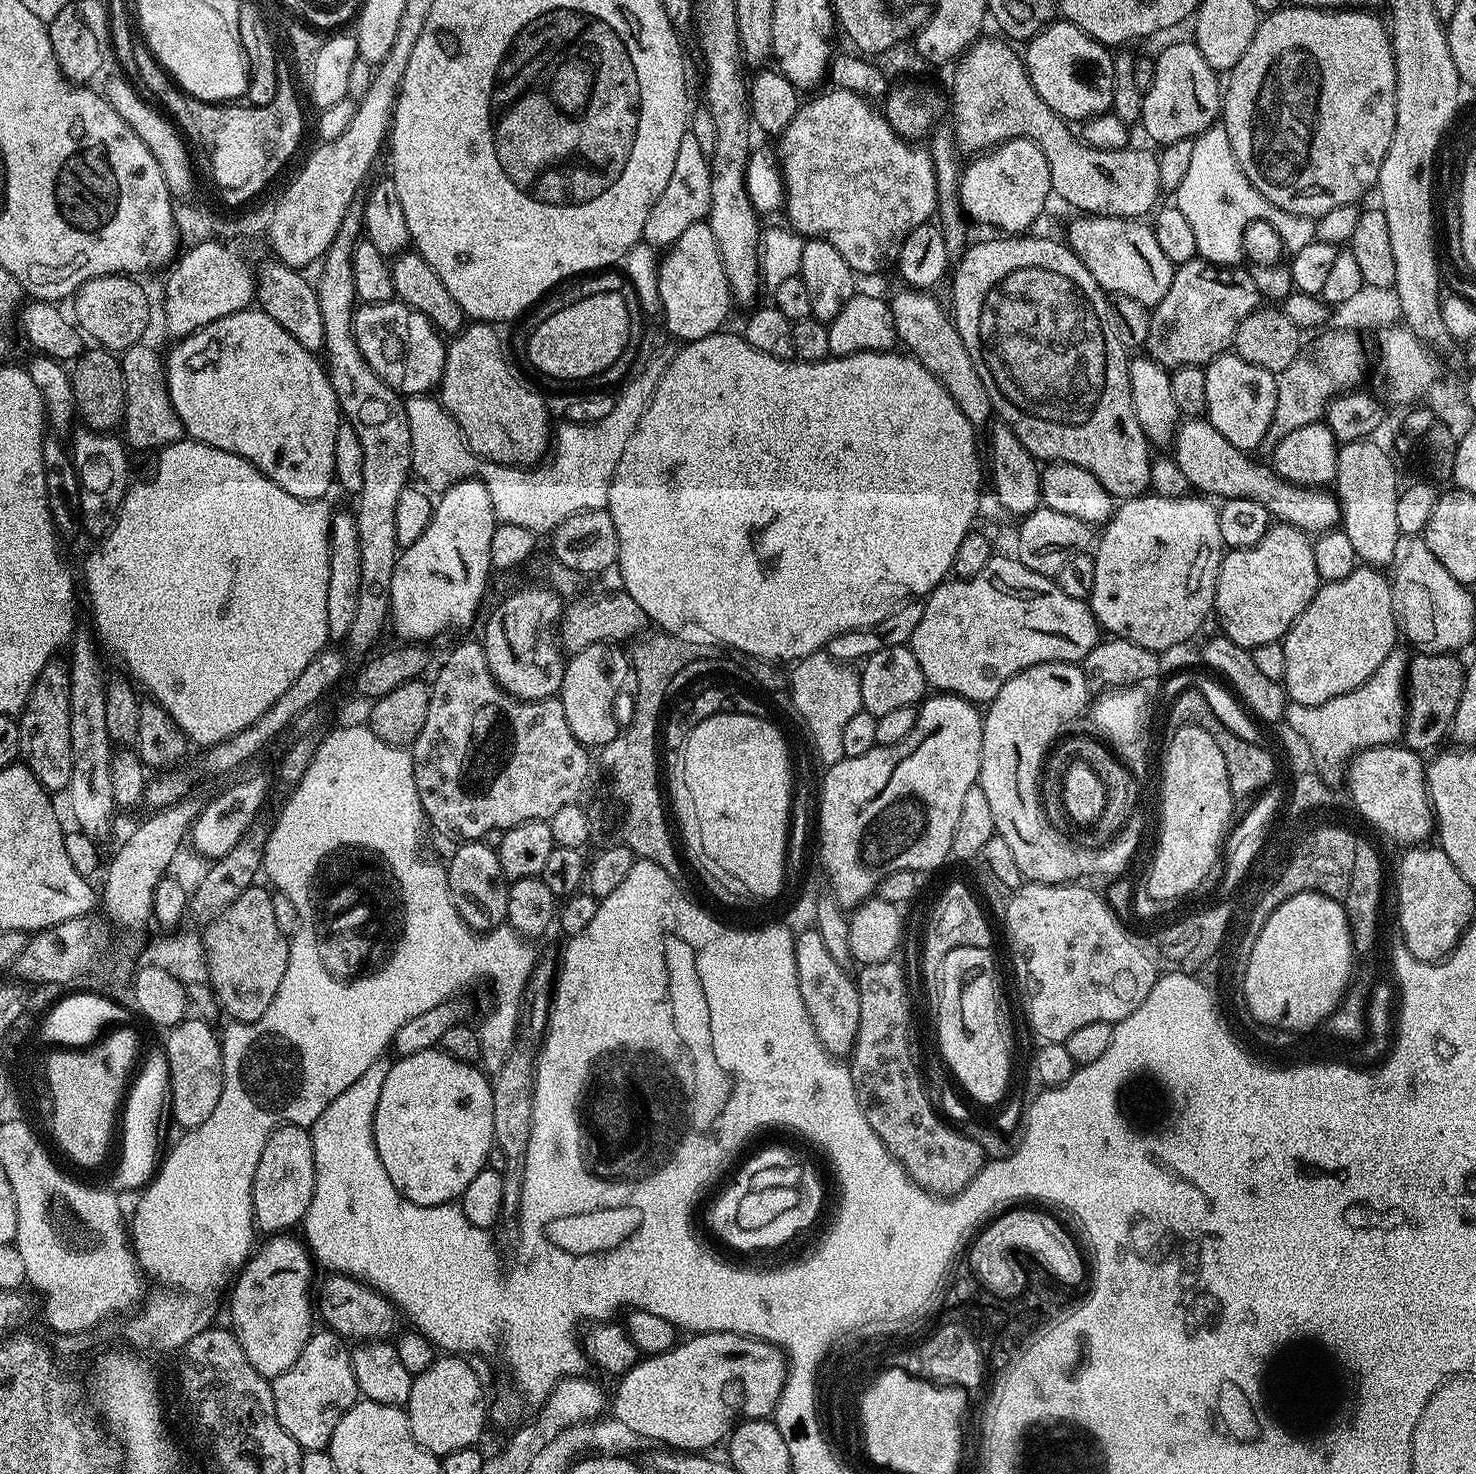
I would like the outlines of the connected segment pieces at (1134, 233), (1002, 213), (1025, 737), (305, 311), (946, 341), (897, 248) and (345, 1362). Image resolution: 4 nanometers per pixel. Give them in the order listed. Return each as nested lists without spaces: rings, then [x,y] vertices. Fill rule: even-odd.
[[[1081,215],[1080,220],[1068,224],[1067,243],[1080,261],[1094,274],[1094,282],[1108,294],[1126,294],[1126,298],[1138,298],[1138,302],[1154,306],[1166,298],[1174,266],[1170,258],[1158,247],[1151,223],[1127,216]]]
[[[1021,134],[1015,140],[1008,140],[977,155],[968,165],[963,165],[959,173],[959,198],[963,215],[973,224],[989,224],[992,228],[1001,228],[1004,234],[1024,234],[1028,228],[1044,212],[1048,204],[1048,196],[1053,195],[1050,166],[1046,162],[1046,154],[1039,143],[1036,144],[1027,135]]]
[[[1039,664],[1010,678],[1006,686],[998,690],[996,697],[987,705],[988,712],[986,708],[982,716],[984,733],[978,783],[982,790],[986,790],[990,810],[994,813],[996,835],[1004,839],[1006,846],[1010,846],[1021,877],[1033,884],[1070,884],[1081,875],[1081,853],[1072,849],[1071,842],[1063,836],[1059,827],[1044,824],[1044,816],[1040,816],[1040,808],[1036,808],[1036,784],[1032,784],[1032,780],[1036,780],[1036,760],[1040,760],[1040,752],[1044,752],[1048,736],[1059,737],[1064,724],[1070,723],[1084,707],[1089,707],[1088,691],[1090,685],[1083,667],[1075,664]]]
[[[278,260],[264,265],[257,273],[255,297],[259,309],[274,318],[296,341],[301,342],[304,349],[313,353],[323,349],[325,331],[315,285],[299,269],[290,268]]]
[[[904,286],[901,289],[901,292],[890,296],[897,341],[901,345],[905,344],[903,347],[916,357],[916,361],[926,366],[926,370],[930,370],[930,374],[934,374],[938,382],[942,382],[950,398],[958,402],[958,410],[966,414],[972,425],[981,426],[980,424],[984,423],[987,425],[994,416],[990,394],[986,394],[986,386],[982,383],[978,370],[974,370],[974,362],[970,358],[970,353],[966,351],[951,315],[932,297],[931,291],[911,286]]]
[[[837,86],[831,90],[833,92],[824,92],[821,96],[814,97],[813,100],[805,99],[801,103],[800,109],[794,114],[794,118],[786,126],[786,130],[779,133],[778,163],[780,172],[784,176],[784,204],[782,208],[784,212],[788,211],[788,220],[792,223],[790,228],[793,233],[804,238],[830,242],[830,246],[834,246],[834,250],[838,250],[838,254],[842,254],[842,258],[846,258],[846,262],[857,274],[880,272],[883,268],[890,267],[891,264],[893,267],[899,261],[902,242],[906,242],[910,233],[918,226],[927,224],[933,219],[934,213],[937,211],[935,164],[929,149],[923,143],[909,142],[899,136],[891,128],[883,111],[876,109],[875,112],[872,109],[875,107],[863,96]]]
[[[331,1330],[323,1331],[313,1331],[302,1354],[298,1354],[298,1362],[271,1381],[278,1422],[304,1452],[325,1451],[334,1438],[334,1426],[358,1402],[352,1348],[344,1337]]]

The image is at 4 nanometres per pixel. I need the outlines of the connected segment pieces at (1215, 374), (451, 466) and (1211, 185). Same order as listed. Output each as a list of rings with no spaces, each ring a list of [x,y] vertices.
[[[1225,354],[1216,357],[1204,368],[1206,374],[1206,419],[1213,424],[1234,446],[1241,450],[1259,449],[1262,438],[1270,426],[1270,418],[1274,418],[1274,398],[1276,397],[1276,376],[1266,371],[1262,366],[1254,366],[1235,354]]]
[[[417,394],[404,400],[406,418],[410,422],[410,446],[412,447],[412,471],[425,480],[429,489],[443,490],[459,480],[477,475],[478,457],[464,441],[464,434],[454,422],[439,399],[432,394]]]
[[[1217,122],[1207,128],[1192,141],[1192,145],[1194,150],[1190,153],[1190,166],[1186,169],[1186,178],[1182,178],[1182,186],[1178,186],[1174,193],[1174,207],[1182,210],[1182,215],[1190,221],[1199,259],[1209,260],[1217,266],[1239,265],[1244,260],[1242,234],[1246,226],[1255,220],[1270,222],[1270,226],[1278,230],[1285,253],[1291,254],[1302,250],[1302,246],[1310,246],[1314,238],[1313,221],[1297,218],[1258,194],[1234,158],[1223,123]]]

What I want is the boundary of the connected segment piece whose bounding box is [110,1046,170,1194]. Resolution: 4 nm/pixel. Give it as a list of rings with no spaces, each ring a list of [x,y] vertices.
[[[157,1046],[152,1049],[149,1056],[145,1058],[144,1065],[142,1064],[143,1060],[122,1104],[124,1141],[120,1144],[120,1161],[117,1162],[116,1169],[112,1172],[112,1183],[110,1183],[111,1190],[117,1194],[132,1191],[135,1193],[143,1189],[148,1181],[155,1177],[158,1171],[158,1161],[162,1156],[162,1148],[160,1152],[160,1115],[163,1112],[165,1115],[166,1105],[170,1100],[168,1087],[170,1070],[168,1069],[168,1057],[163,1047]]]

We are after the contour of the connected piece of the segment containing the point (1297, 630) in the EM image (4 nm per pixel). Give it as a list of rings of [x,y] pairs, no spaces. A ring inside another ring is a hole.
[[[1358,566],[1338,582],[1321,583],[1310,606],[1302,610],[1282,641],[1286,650],[1286,674],[1282,687],[1291,703],[1300,704],[1307,710],[1362,686],[1362,682],[1366,682],[1398,646],[1398,621],[1392,605],[1392,585],[1389,577],[1384,575],[1381,569]]]

